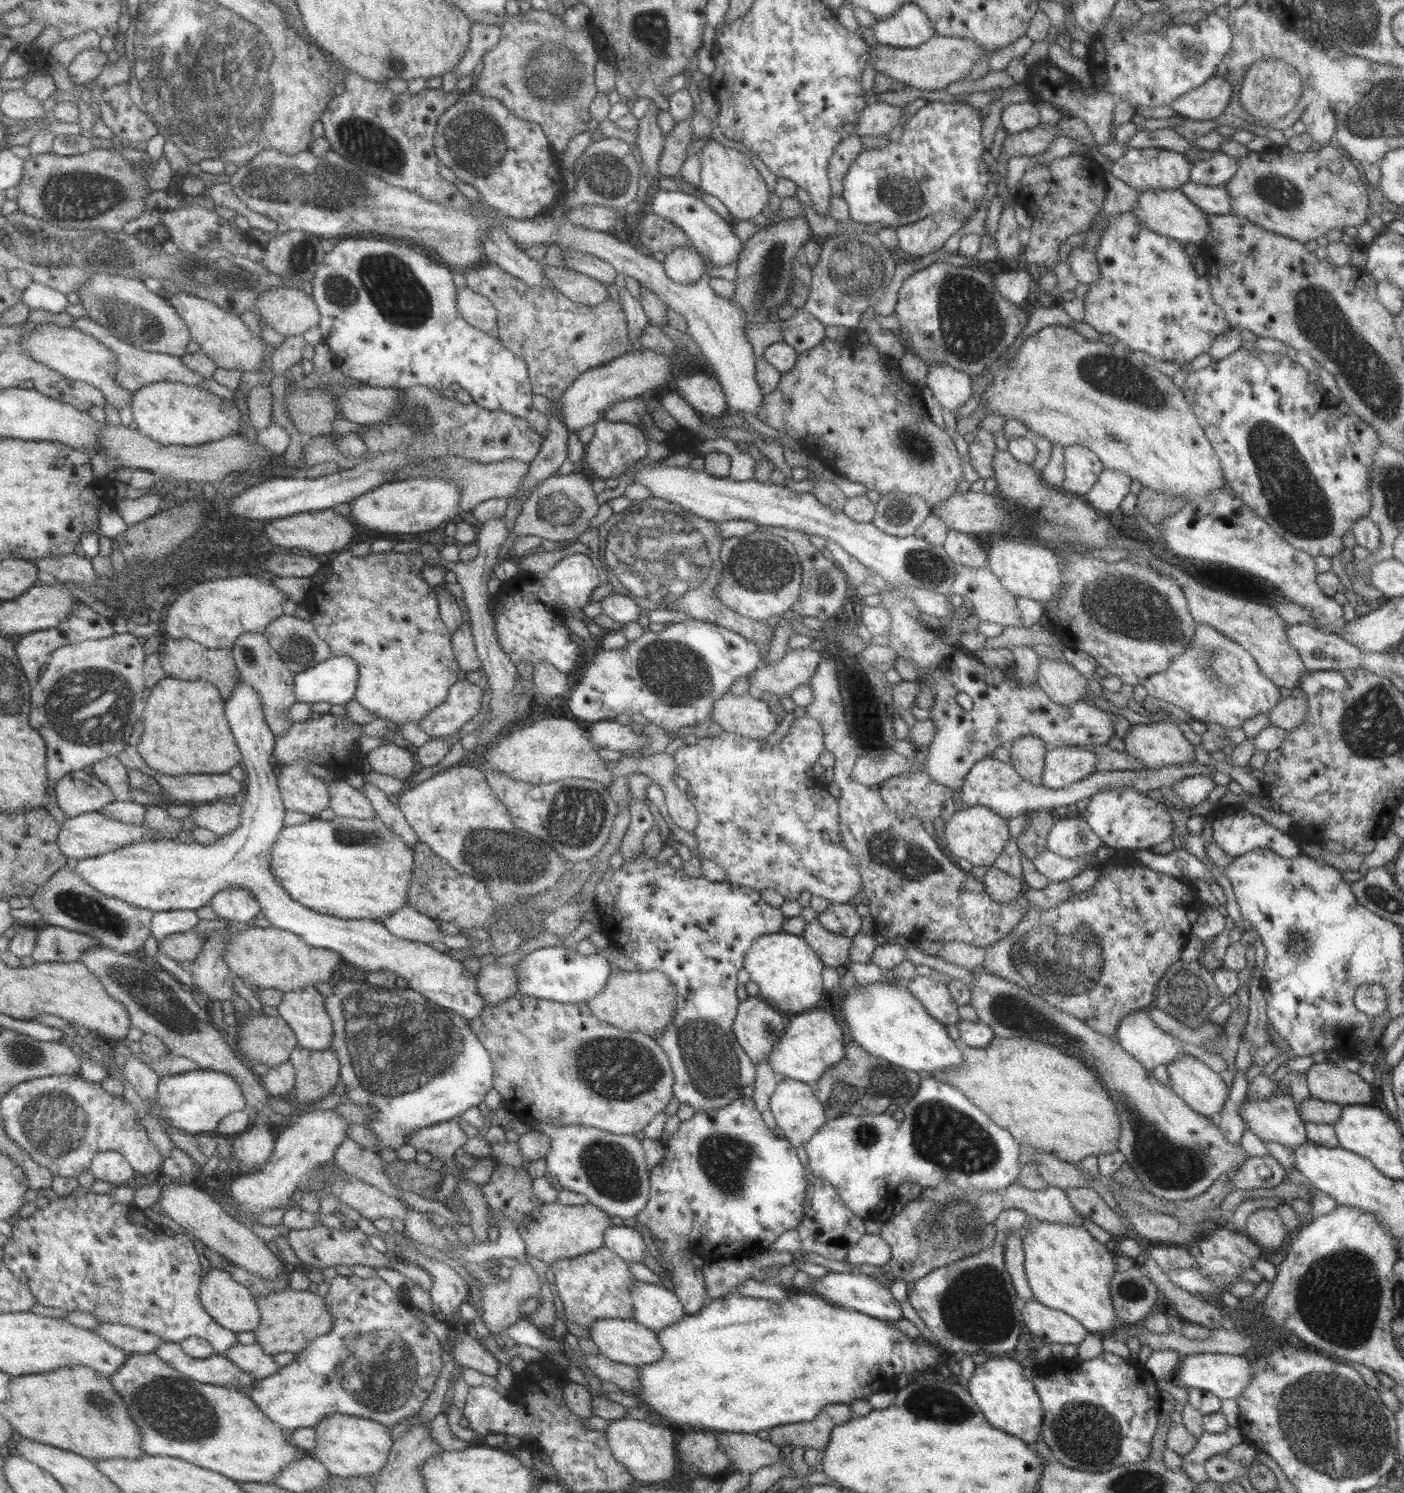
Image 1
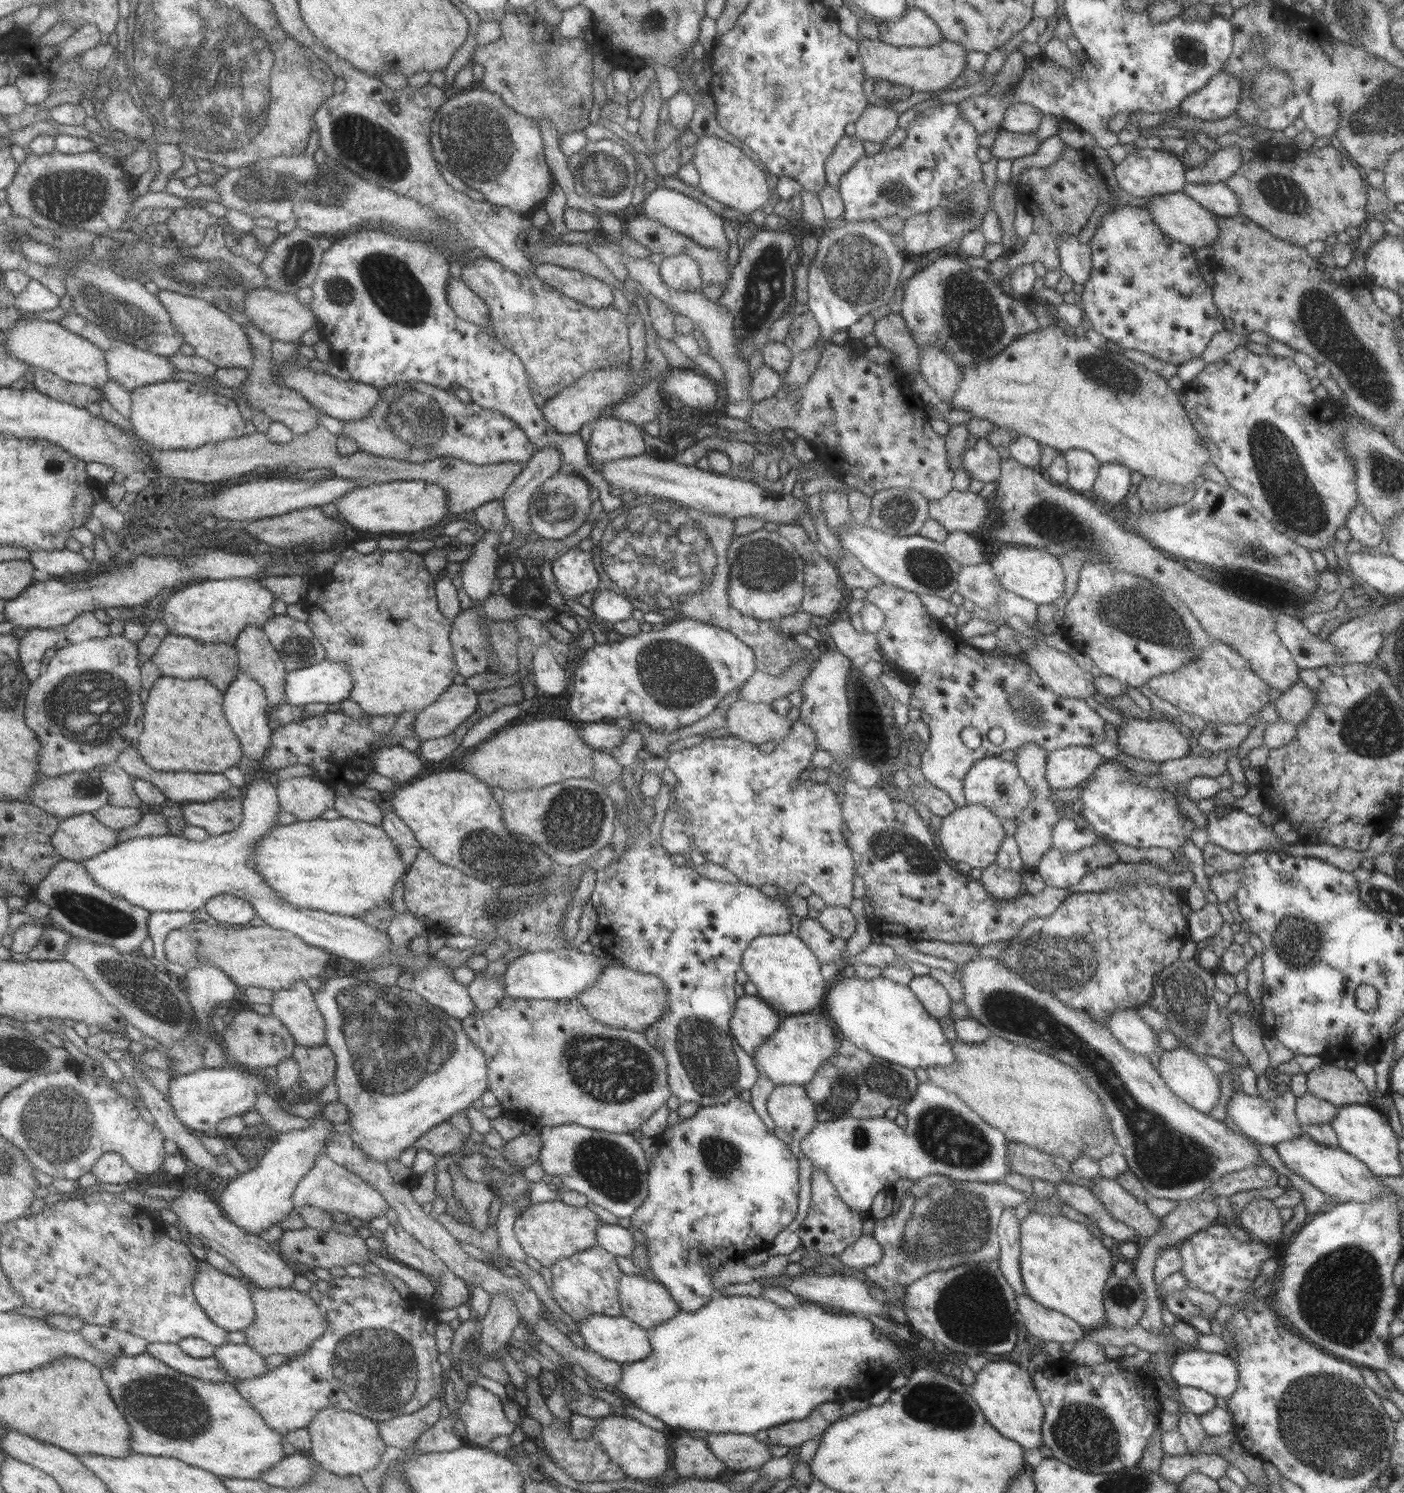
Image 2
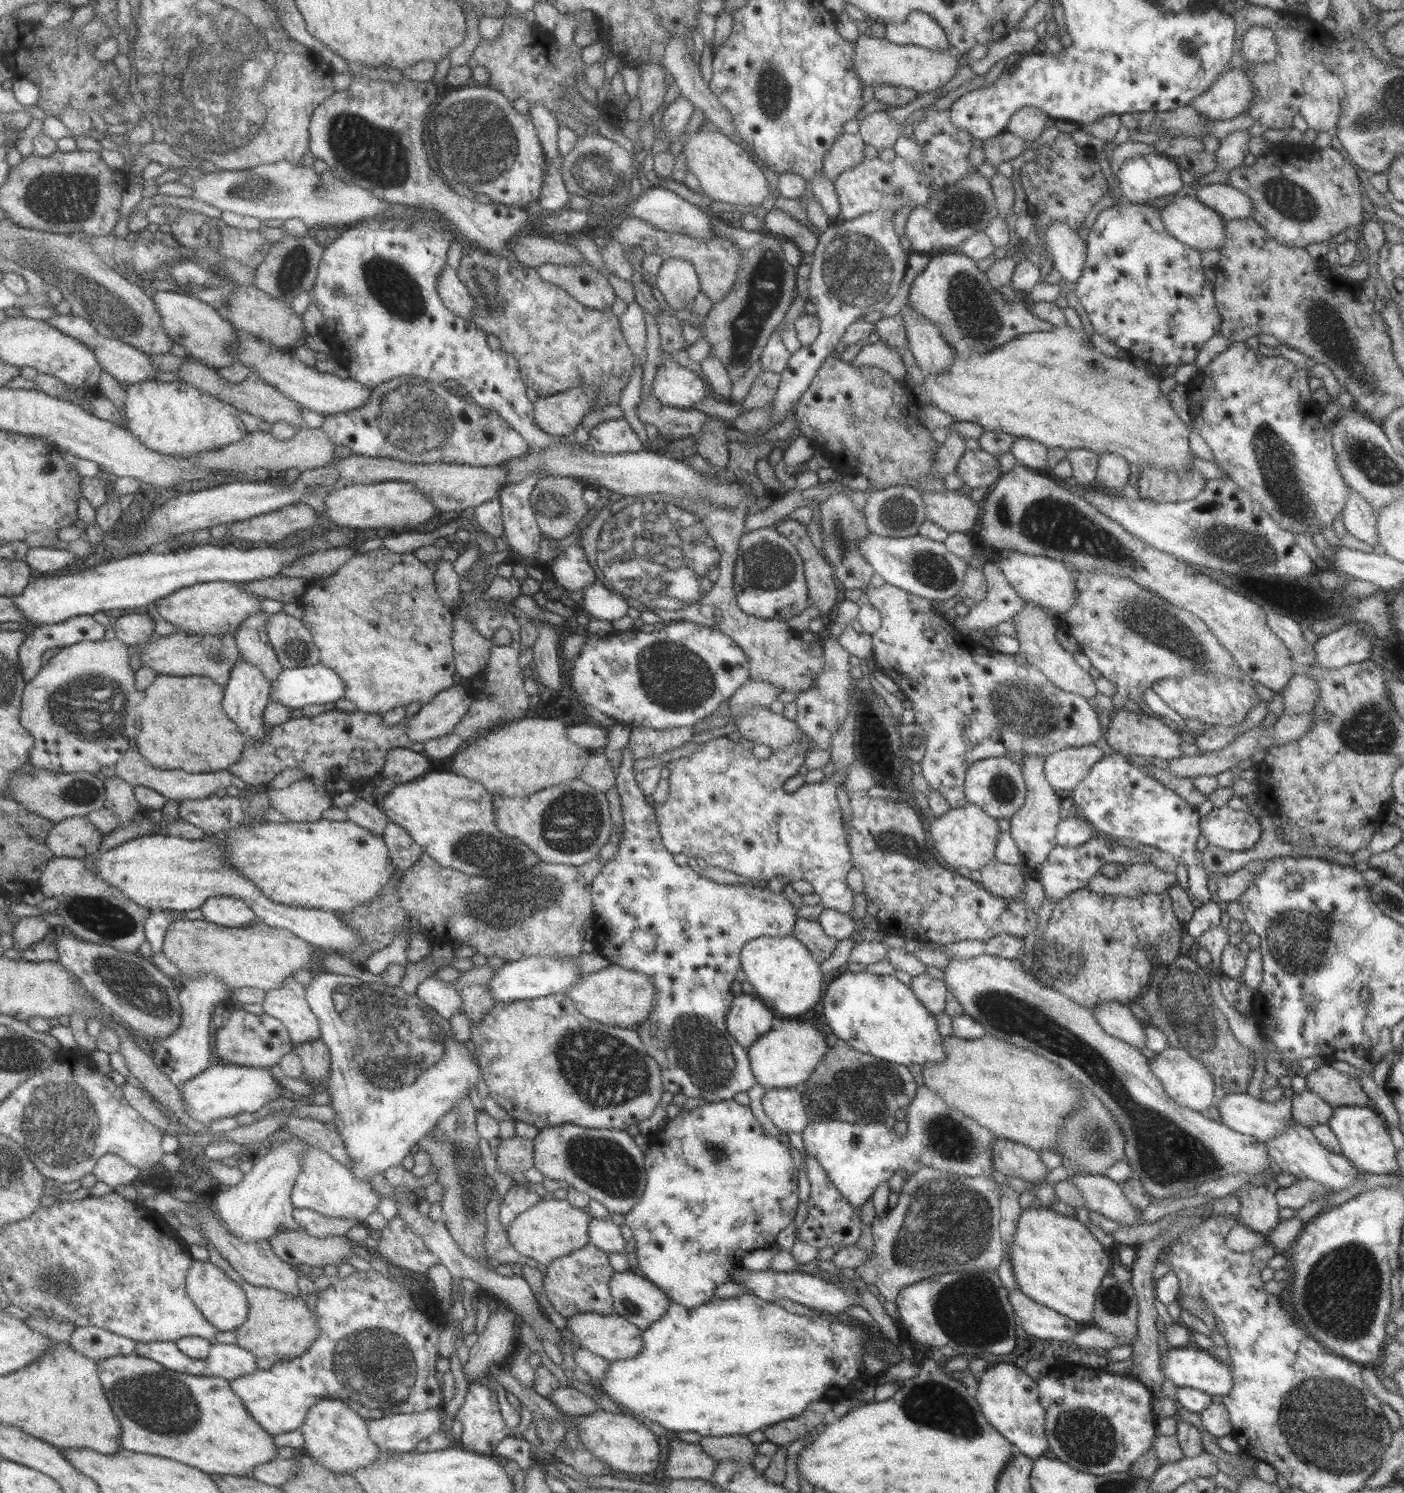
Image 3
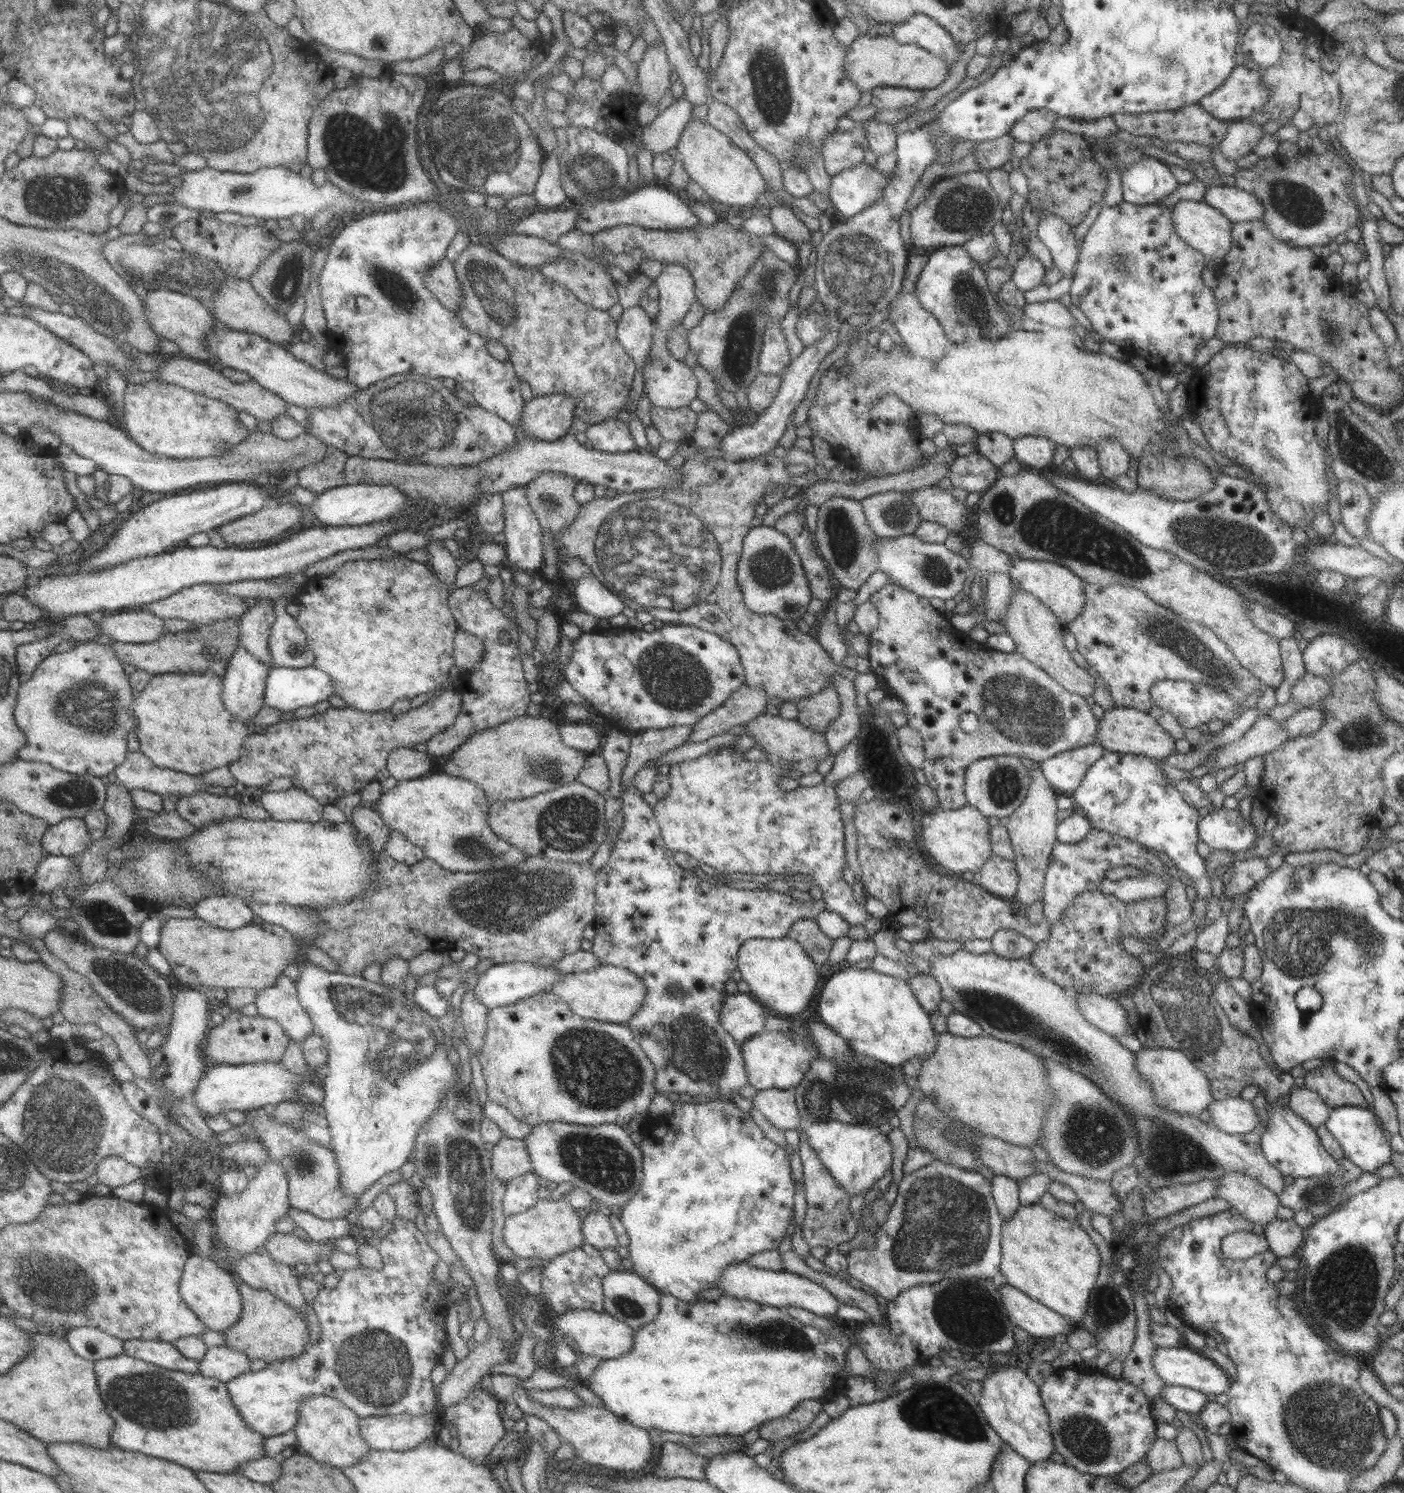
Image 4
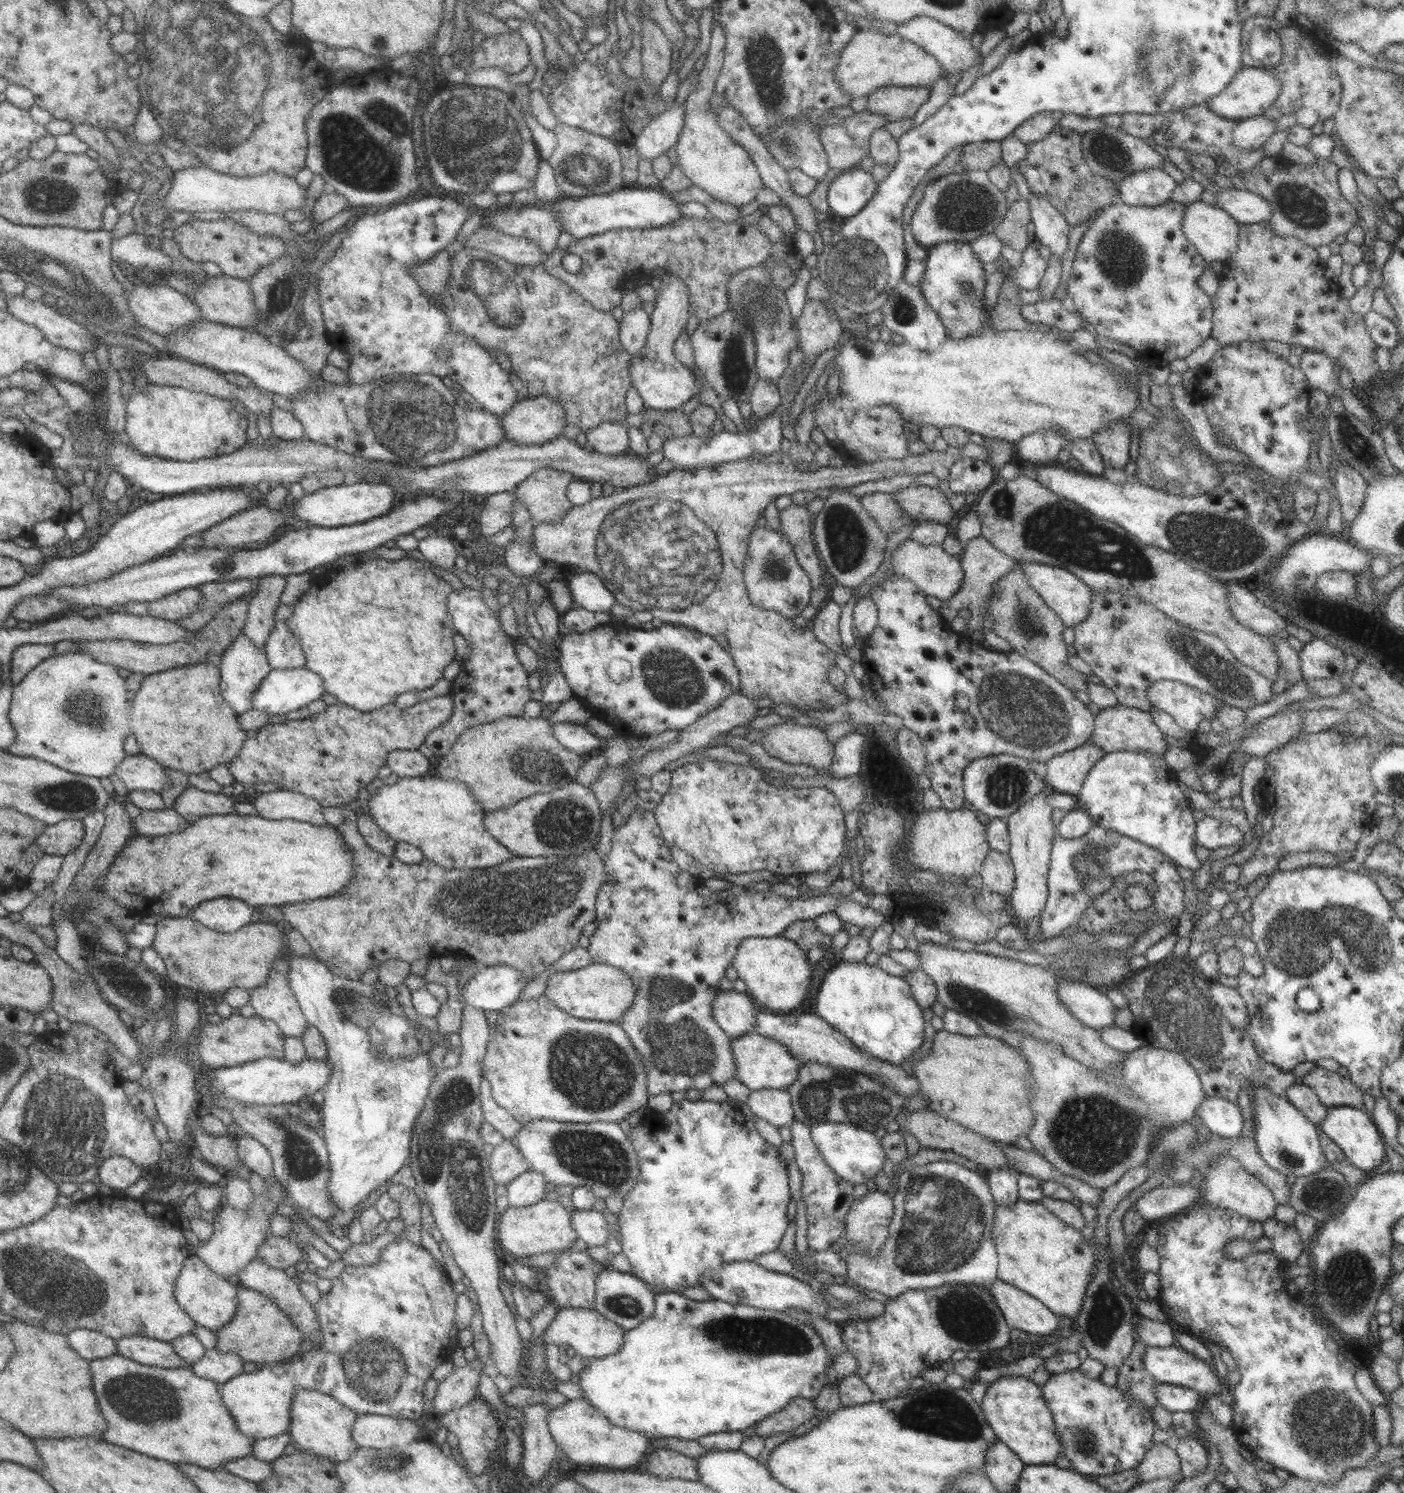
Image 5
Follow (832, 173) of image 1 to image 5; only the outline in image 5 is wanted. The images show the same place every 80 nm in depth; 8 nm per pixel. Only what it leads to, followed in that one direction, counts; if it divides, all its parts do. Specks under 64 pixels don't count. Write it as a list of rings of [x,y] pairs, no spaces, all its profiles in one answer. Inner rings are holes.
[[[863,110],[853,112],[851,116],[843,118],[842,122],[838,124],[825,125],[825,127],[819,129],[818,139],[826,152],[828,168],[834,170],[849,168],[859,163],[863,157],[867,157],[870,134],[874,130],[882,128],[886,122],[886,116]]]

